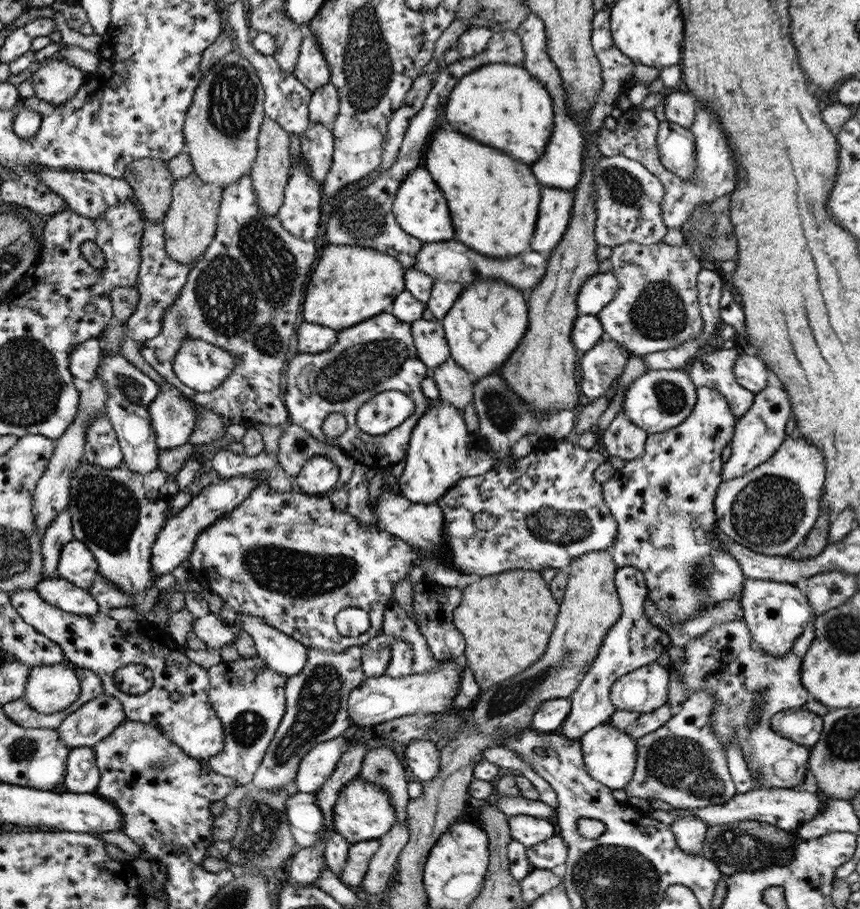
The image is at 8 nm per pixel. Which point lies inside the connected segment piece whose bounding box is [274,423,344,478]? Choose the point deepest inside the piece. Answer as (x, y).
(296, 446)

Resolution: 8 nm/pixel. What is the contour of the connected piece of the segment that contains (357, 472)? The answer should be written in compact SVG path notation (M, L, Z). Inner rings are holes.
M356 463L353 475L345 486L348 492L346 511L358 518L364 527L378 522L368 504L369 483L365 476L369 469L367 466Z

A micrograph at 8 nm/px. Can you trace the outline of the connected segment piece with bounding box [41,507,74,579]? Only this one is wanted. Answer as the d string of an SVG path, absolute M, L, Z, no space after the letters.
M66 507L66 510L62 510L62 514L53 520L43 534L41 551L45 555L45 579L55 576L61 550L67 542L73 539L72 515L68 507Z

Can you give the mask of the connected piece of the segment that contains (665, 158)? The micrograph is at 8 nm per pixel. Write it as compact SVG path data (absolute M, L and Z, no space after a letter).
M668 120L660 122L657 147L666 170L672 170L684 181L693 176L697 160L695 136L690 129Z

